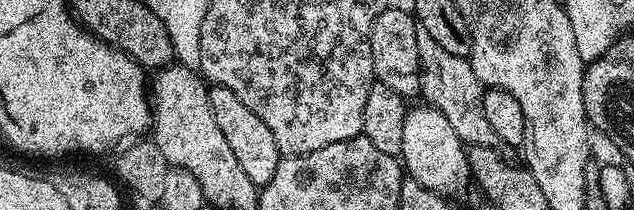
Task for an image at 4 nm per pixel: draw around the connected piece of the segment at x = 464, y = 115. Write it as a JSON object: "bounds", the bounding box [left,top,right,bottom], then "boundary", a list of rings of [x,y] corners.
{"bounds":[418,29,501,147],"boundary":[[[421,29],[418,31],[418,51],[422,65],[421,93],[426,94],[425,101],[440,112],[444,112],[448,124],[452,124],[456,136],[460,136],[462,143],[470,146],[501,147],[500,136],[492,132],[487,118],[484,117],[484,100],[482,99],[484,87],[476,76],[476,72],[472,72],[469,58],[452,56],[452,52],[440,48],[440,44],[436,44],[436,40],[432,40],[432,36],[428,36],[428,32]]]}

